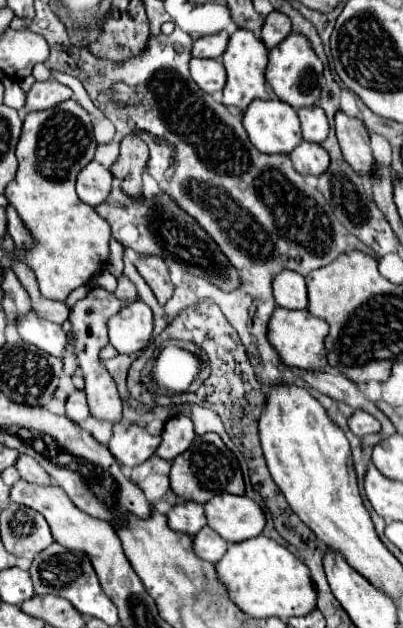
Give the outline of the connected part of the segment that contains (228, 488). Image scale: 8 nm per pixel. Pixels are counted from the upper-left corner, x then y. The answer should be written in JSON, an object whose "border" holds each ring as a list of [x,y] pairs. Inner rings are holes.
{"border":[[[210,432],[210,434],[198,436],[190,444],[190,448],[184,454],[180,454],[180,458],[174,458],[172,470],[170,470],[170,488],[182,500],[206,504],[212,496],[222,492],[244,494],[244,478],[232,450],[220,440],[218,434]]]}

